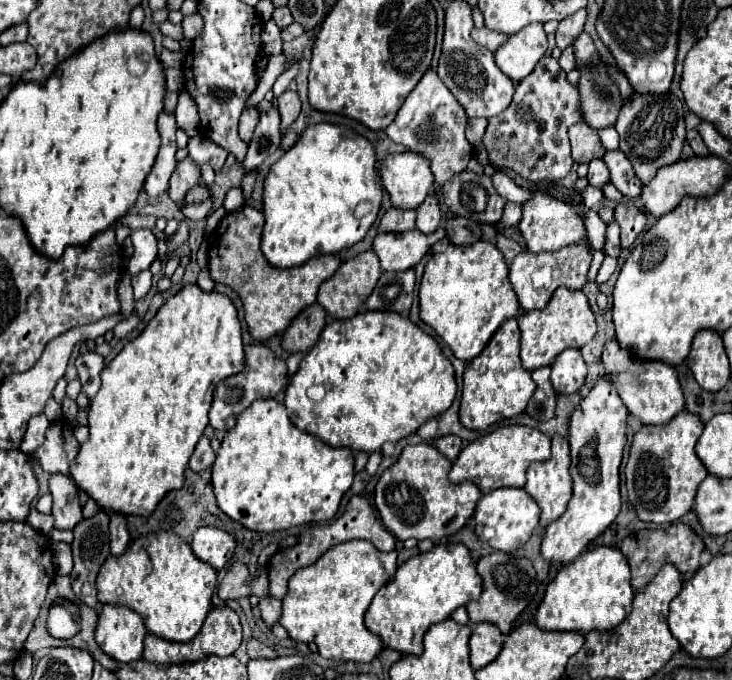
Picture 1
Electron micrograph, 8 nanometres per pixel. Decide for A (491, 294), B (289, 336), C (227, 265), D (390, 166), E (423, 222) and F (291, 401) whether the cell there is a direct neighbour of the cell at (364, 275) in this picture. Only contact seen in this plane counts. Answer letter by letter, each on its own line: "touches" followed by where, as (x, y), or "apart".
A: apart
B: touches (323, 308)
C: touches (325, 280)
D: apart
E: apart
F: touches (346, 318)

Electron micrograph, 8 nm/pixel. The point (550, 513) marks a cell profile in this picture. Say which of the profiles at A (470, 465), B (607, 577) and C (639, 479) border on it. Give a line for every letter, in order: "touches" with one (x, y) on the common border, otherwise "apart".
A: touches (538, 460)
B: apart
C: apart

